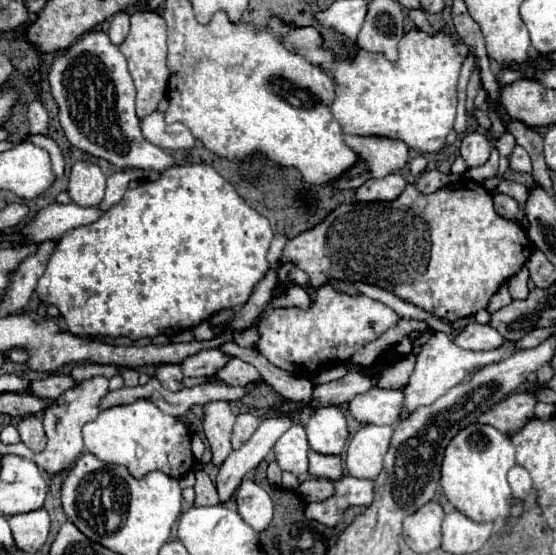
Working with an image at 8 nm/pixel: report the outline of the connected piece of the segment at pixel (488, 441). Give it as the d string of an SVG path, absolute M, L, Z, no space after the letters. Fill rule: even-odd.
M466 425L452 437L450 445L446 447L440 473L442 493L460 513L470 517L472 521L484 523L498 517L508 517L512 493L506 481L506 473L514 465L514 447L508 435L502 435L492 425Z

